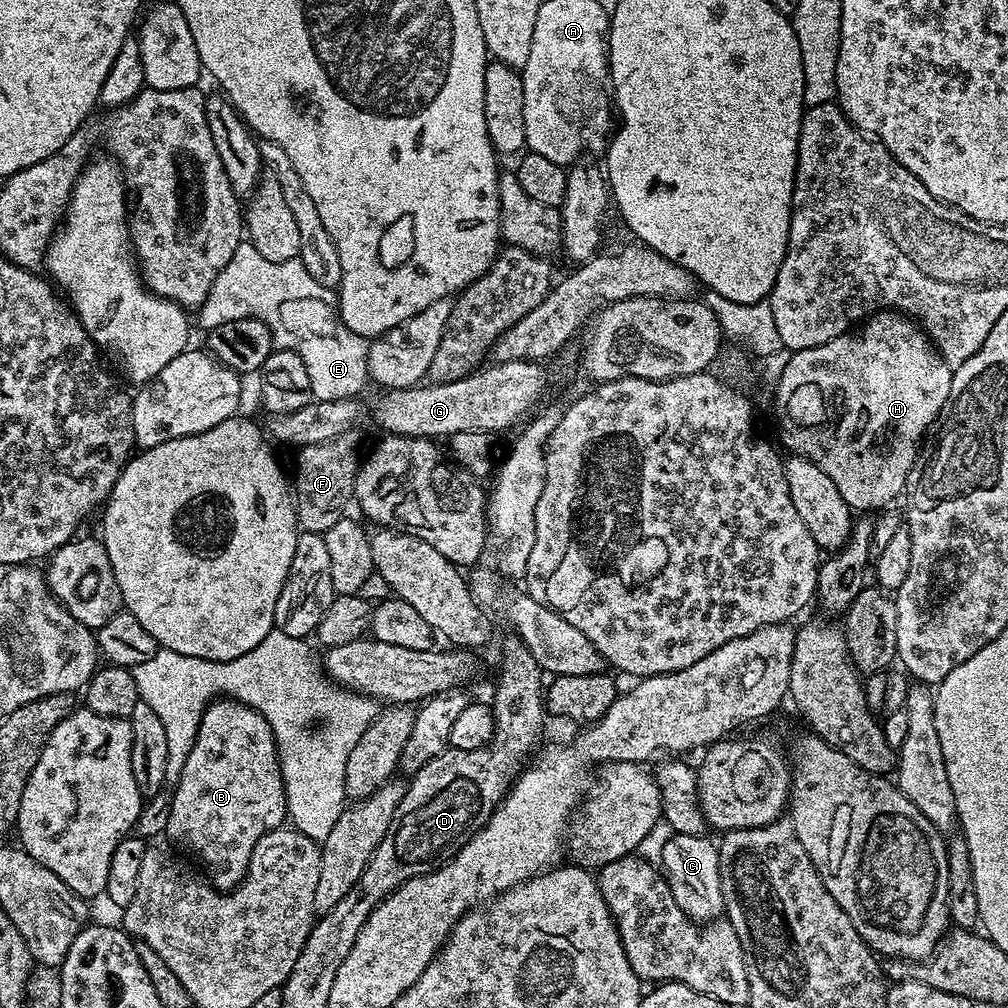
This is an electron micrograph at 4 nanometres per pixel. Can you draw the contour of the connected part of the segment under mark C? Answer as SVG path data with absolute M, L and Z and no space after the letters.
M673 834L662 850L659 863L664 864L668 885L672 887L672 897L682 906L691 920L712 922L724 912L724 895L720 881L720 850L708 841L707 835Z

